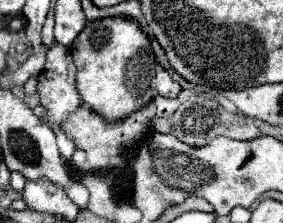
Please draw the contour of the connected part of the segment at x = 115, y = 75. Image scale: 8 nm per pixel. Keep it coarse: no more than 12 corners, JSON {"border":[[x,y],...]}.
{"border":[[128,17],[70,45],[86,107],[120,121],[154,89],[150,39]]}

